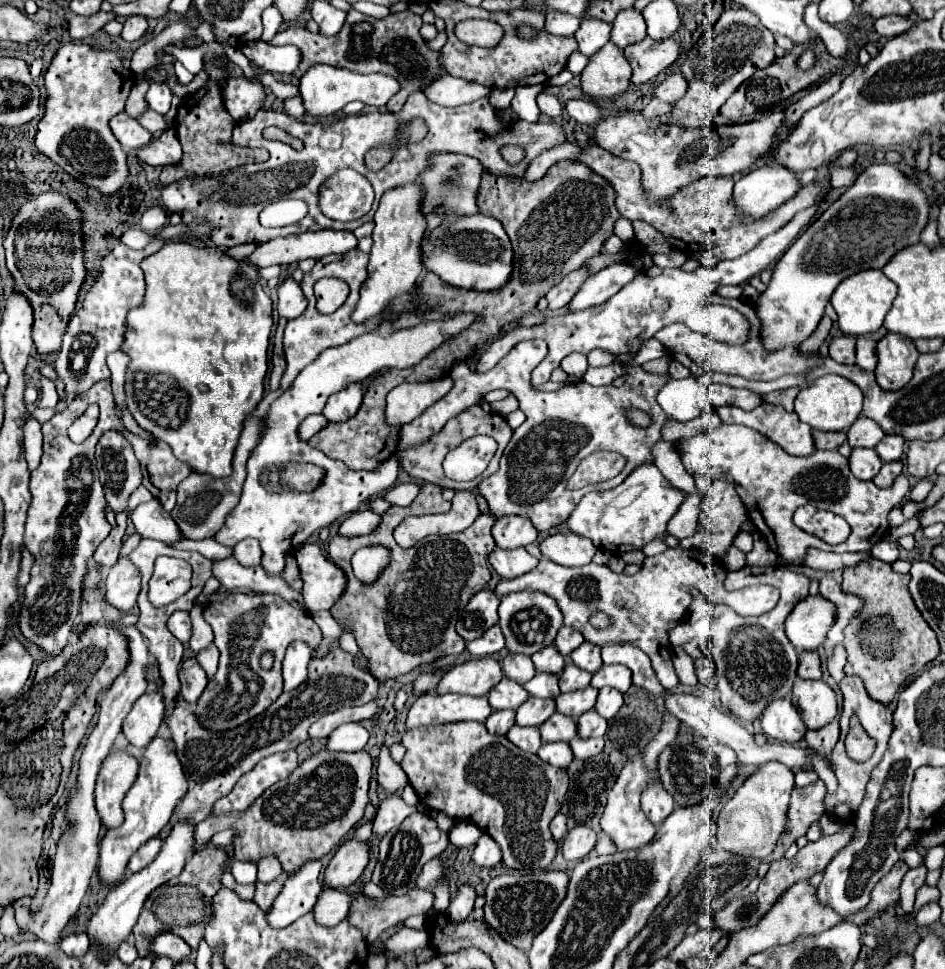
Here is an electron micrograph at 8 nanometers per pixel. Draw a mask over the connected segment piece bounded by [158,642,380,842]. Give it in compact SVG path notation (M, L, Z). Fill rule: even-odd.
M334 642L326 658L310 662L308 680L300 684L300 688L284 692L276 702L272 702L268 710L264 710L260 716L254 716L252 720L248 720L248 724L242 724L240 728L232 728L228 732L212 732L204 728L202 724L198 724L194 708L190 704L184 704L182 696L178 696L176 708L168 712L164 722L176 744L176 754L184 766L188 778L188 792L182 796L170 818L170 824L166 824L158 838L164 842L172 826L178 822L188 820L190 824L198 824L206 820L210 816L208 812L212 810L212 804L220 796L228 794L232 790L232 784L236 784L242 774L254 768L256 762L270 754L284 752L306 742L310 724L316 722L320 716L334 712L342 706L360 706L376 700L378 686L378 680L372 674L358 670L354 666L354 656L346 654L340 644Z

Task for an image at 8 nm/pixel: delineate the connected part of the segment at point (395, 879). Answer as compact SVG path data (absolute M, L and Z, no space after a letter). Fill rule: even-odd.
M412 814L408 816L396 832L388 832L380 840L380 856L378 856L378 866L374 868L372 882L378 884L386 894L392 896L404 896L408 890L416 888L416 878L422 872L424 864L436 858L444 848L448 846L442 844L442 832L436 828L436 822L428 814Z

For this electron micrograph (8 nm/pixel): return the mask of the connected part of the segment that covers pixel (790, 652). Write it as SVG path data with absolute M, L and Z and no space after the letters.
M746 566L742 570L728 572L728 576L724 580L726 590L736 590L736 588L754 586L754 584L770 584L780 590L780 600L770 612L756 616L756 618L754 616L744 618L744 616L736 614L732 608L728 608L726 604L716 604L714 614L712 614L712 626L708 628L708 634L702 634L702 636L706 636L706 640L710 640L708 654L712 656L714 664L716 664L716 682L718 682L716 690L720 694L720 702L732 716L738 716L744 722L754 722L756 718L760 718L762 710L774 698L788 698L792 694L792 684L794 684L796 668L798 668L798 654L784 634L784 620L792 612L792 608L808 596L808 588L810 588L810 580L804 574L798 574L794 570L784 570L784 566L770 566L770 568Z

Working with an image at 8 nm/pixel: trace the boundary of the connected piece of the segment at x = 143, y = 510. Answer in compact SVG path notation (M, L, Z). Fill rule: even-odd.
M156 498L140 504L134 512L130 512L130 520L142 538L152 538L160 542L174 542L182 538L176 522Z

